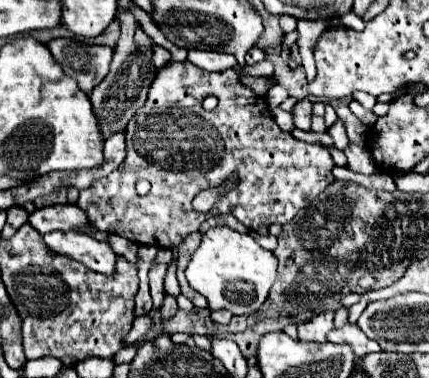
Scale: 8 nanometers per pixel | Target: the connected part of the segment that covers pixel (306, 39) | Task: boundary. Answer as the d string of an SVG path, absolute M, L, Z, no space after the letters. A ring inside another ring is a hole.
M300 19L298 21L298 47L300 47L300 57L302 57L302 67L306 73L308 81L314 81L316 77L316 65L314 65L314 55L312 55L312 45L314 41L318 41L320 31L324 31L328 27L326 19L316 19L316 21L308 21L308 19Z

